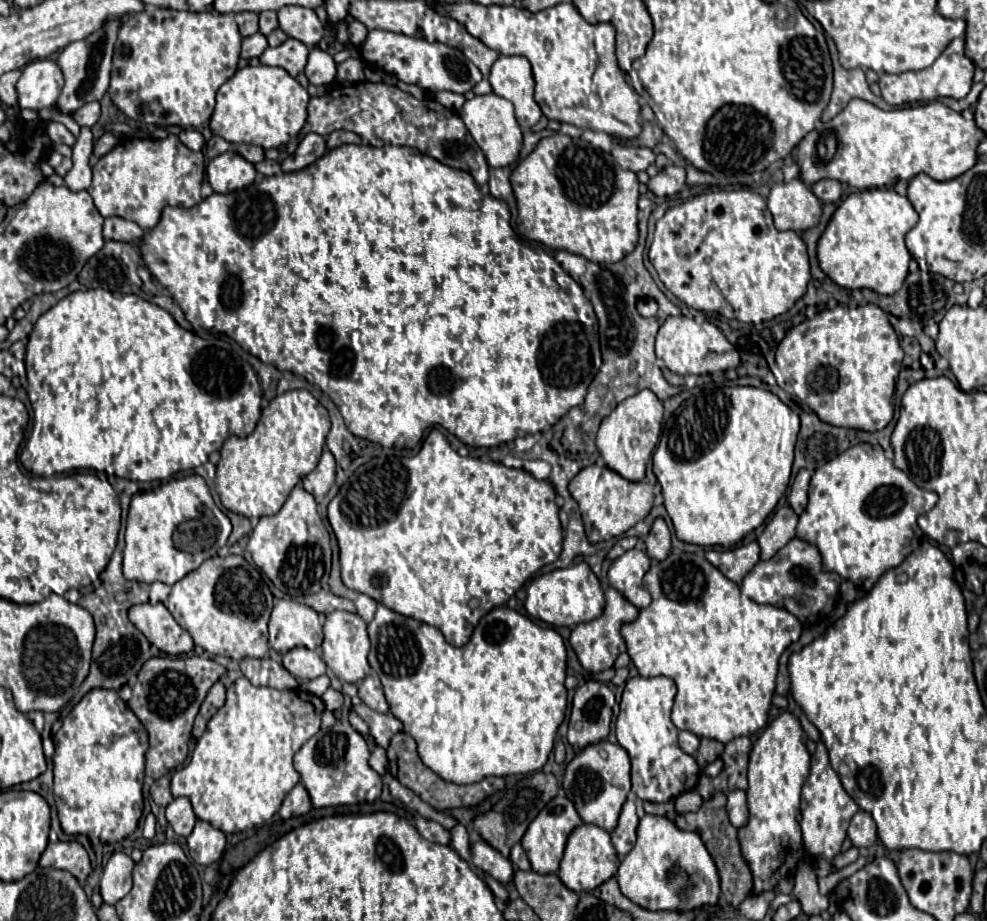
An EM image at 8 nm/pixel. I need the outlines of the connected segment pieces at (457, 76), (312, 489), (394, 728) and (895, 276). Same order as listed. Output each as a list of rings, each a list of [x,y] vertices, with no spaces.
[[[370,31],[366,41],[360,47],[360,55],[384,69],[386,73],[396,75],[404,83],[420,85],[422,89],[428,91],[452,91],[452,93],[468,93],[472,91],[480,81],[482,73],[480,69],[464,57],[462,51],[448,47],[444,43],[428,43],[424,39],[414,39],[408,35],[398,35],[390,31]]]
[[[324,449],[318,467],[302,479],[302,487],[320,501],[328,493],[328,489],[334,485],[334,477],[336,477],[334,457],[328,449]]]
[[[364,703],[354,707],[354,711],[368,723],[370,727],[370,737],[374,739],[376,745],[380,747],[388,747],[392,735],[396,735],[398,731],[402,731],[402,723],[392,715],[392,713],[376,713],[372,709],[368,709]]]
[[[870,189],[848,195],[836,209],[824,235],[818,241],[818,261],[822,271],[840,287],[846,289],[872,289],[880,295],[896,293],[906,277],[910,253],[904,237],[918,223],[908,197],[898,195],[894,189]]]

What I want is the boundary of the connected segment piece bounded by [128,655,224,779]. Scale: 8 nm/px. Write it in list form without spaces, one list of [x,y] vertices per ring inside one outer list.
[[[154,657],[144,663],[134,685],[134,695],[128,707],[136,713],[148,731],[150,747],[146,751],[146,777],[160,779],[162,775],[178,769],[188,757],[188,741],[192,737],[192,725],[202,701],[210,687],[224,675],[224,667],[212,659],[194,657]]]

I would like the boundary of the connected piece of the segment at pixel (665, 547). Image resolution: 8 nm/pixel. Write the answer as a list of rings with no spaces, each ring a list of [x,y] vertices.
[[[656,519],[648,537],[644,539],[646,543],[646,553],[650,559],[656,559],[656,561],[664,561],[672,549],[672,543],[670,543],[670,529],[668,525],[664,523],[664,519]]]

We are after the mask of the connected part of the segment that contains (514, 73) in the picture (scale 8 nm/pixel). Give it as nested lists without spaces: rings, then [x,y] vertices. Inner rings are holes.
[[[500,55],[490,69],[488,81],[496,95],[512,101],[522,129],[530,129],[540,121],[542,111],[534,101],[534,79],[526,57]]]

